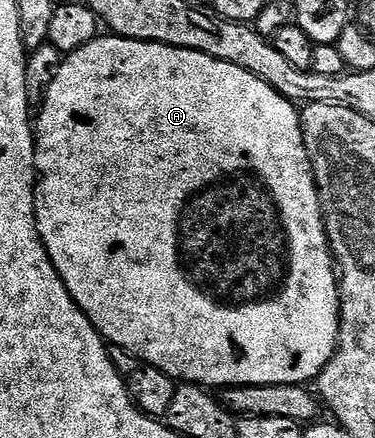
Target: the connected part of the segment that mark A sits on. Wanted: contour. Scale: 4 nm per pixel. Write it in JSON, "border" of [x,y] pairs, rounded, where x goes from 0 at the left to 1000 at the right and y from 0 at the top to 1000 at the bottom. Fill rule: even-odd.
{"border":[[[549,116],[549,119],[547,119],[547,121],[544,121],[544,126],[541,126],[541,128],[536,128],[536,130],[280,130],[280,148],[267,148],[267,144],[264,144],[264,142],[261,142],[261,139],[256,139],[256,137],[253,137],[253,135],[237,135],[237,139],[189,139],[189,137],[200,137],[200,135],[173,135],[173,137],[168,137],[168,139],[173,139],[173,142],[168,142],[168,144],[165,144],[165,148],[163,148],[163,151],[157,151],[157,153],[155,153],[155,158],[152,158],[152,169],[147,169],[147,171],[144,171],[144,176],[141,176],[141,187],[136,187],[136,189],[133,189],[133,194],[131,194],[131,187],[128,187],[128,194],[125,194],[125,201],[123,201],[123,203],[120,203],[120,205],[117,205],[117,212],[115,212],[115,219],[112,219],[112,221],[109,221],[109,224],[107,224],[107,231],[104,231],[104,237],[109,237],[109,260],[104,260],[104,263],[101,263],[101,267],[99,267],[99,260],[96,260],[96,267],[93,267],[93,283],[91,283],[91,324],[88,324],[88,333],[91,333],[91,336],[93,336],[93,372],[91,372],[91,374],[88,374],[88,377],[91,377],[91,381],[93,381],[93,384],[96,384],[96,386],[99,386],[99,434],[96,434],[96,436],[93,436],[93,509],[96,509],[96,511],[99,511],[99,525],[101,525],[101,527],[104,527],[104,537],[107,537],[107,539],[109,539],[109,553],[112,553],[112,555],[115,555],[115,564],[117,564],[117,566],[120,566],[120,571],[123,571],[123,573],[125,573],[125,582],[128,582],[128,584],[131,584],[131,589],[133,589],[133,591],[136,591],[136,600],[139,600],[139,603],[141,603],[141,607],[144,607],[144,610],[147,610],[147,619],[149,619],[149,621],[152,621],[152,623],[155,623],[155,626],[157,626],[157,630],[160,630],[160,632],[163,632],[163,635],[165,635],[165,637],[168,637],[168,646],[171,646],[171,648],[173,648],[173,653],[176,653],[176,655],[179,655],[179,664],[181,664],[181,667],[184,667],[184,671],[189,671],[189,676],[195,676],[195,680],[197,680],[197,683],[200,683],[200,692],[203,692],[203,694],[205,694],[205,699],[211,699],[211,701],[213,701],[213,705],[216,705],[216,708],[219,708],[219,710],[221,710],[221,712],[224,712],[224,715],[227,715],[227,717],[232,717],[232,721],[237,721],[237,726],[240,726],[240,728],[243,728],[243,737],[245,737],[245,740],[248,740],[248,744],[251,744],[251,747],[253,747],[253,749],[259,749],[259,751],[261,751],[261,753],[264,753],[264,756],[267,756],[267,758],[269,758],[269,767],[272,767],[272,769],[277,769],[277,772],[280,772],[280,776],[283,776],[283,781],[288,781],[288,785],[291,785],[291,788],[293,788],[293,790],[301,790],[301,792],[309,792],[309,788],[315,788],[315,792],[317,792],[317,795],[323,795],[323,797],[325,797],[325,801],[328,801],[328,804],[333,804],[333,806],[347,806],[347,811],[349,811],[349,813],[355,813],[355,815],[368,815],[368,820],[371,820],[371,822],[376,822],[376,824],[368,824],[368,826],[376,826],[376,829],[384,829],[384,831],[387,831],[387,833],[389,833],[389,836],[397,836],[397,838],[405,838],[405,840],[413,840],[413,842],[421,842],[421,845],[424,845],[424,847],[435,847],[435,849],[437,849],[437,852],[440,852],[440,854],[443,854],[443,856],[445,856],[445,858],[448,858],[448,861],[459,861],[459,863],[461,863],[461,868],[464,868],[464,870],[469,870],[469,872],[475,872],[475,874],[501,874],[501,877],[507,877],[507,879],[531,879],[531,881],[539,881],[539,884],[571,884],[571,881],[568,881],[568,879],[579,879],[579,881],[576,881],[576,884],[619,884],[619,881],[627,881],[627,879],[811,879],[811,881],[821,881],[821,879],[824,879],[824,877],[827,877],[827,874],[835,874],[835,872],[843,872],[843,868],[845,868],[845,861],[848,861],[848,858],[851,858],[851,854],[856,854],[856,849],[861,849],[861,847],[864,847],[864,842],[867,842],[867,840],[869,840],[869,838],[872,838],[872,829],[875,829],[875,826],[877,826],[877,824],[880,824],[880,822],[883,822],[883,817],[888,817],[888,806],[891,806],[891,801],[896,801],[896,799],[899,799],[899,767],[901,767],[901,765],[904,765],[904,756],[907,756],[907,753],[909,753],[909,692],[912,692],[912,683],[909,683],[909,664],[907,664],[907,658],[904,658],[904,626],[901,626],[901,619],[899,619],[899,610],[896,610],[896,603],[893,603],[893,598],[891,598],[891,594],[888,594],[888,578],[885,578],[885,573],[883,573],[883,571],[877,571],[877,548],[875,548],[875,546],[872,546],[872,537],[869,537],[869,534],[867,534],[867,502],[864,502],[864,500],[861,500],[861,491],[859,491],[859,489],[856,489],[856,466],[853,466],[853,463],[851,463],[851,445],[848,445],[848,443],[845,443],[845,420],[843,420],[843,418],[840,418],[840,409],[837,409],[837,406],[835,406],[835,384],[832,384],[832,381],[829,381],[829,372],[827,372],[827,370],[824,370],[824,356],[821,356],[821,354],[819,354],[819,336],[816,336],[816,333],[813,333],[813,320],[811,320],[811,317],[808,317],[808,299],[805,299],[805,297],[803,297],[803,263],[800,263],[800,256],[797,256],[797,249],[795,249],[795,242],[792,242],[792,240],[789,240],[789,237],[784,237],[784,233],[779,233],[779,231],[773,231],[773,228],[771,228],[771,224],[765,224],[765,221],[755,221],[755,219],[749,219],[749,215],[744,215],[744,212],[733,212],[733,210],[725,210],[725,208],[712,208],[712,196],[709,196],[709,194],[707,194],[707,192],[704,192],[704,189],[701,189],[701,180],[691,180],[691,178],[688,178],[688,176],[683,176],[683,174],[680,174],[680,171],[669,171],[669,169],[667,169],[667,167],[664,167],[664,164],[659,164],[659,162],[656,162],[656,160],[648,160],[648,158],[640,158],[640,155],[637,155],[637,151],[629,151],[629,148],[624,148],[624,144],[611,144],[611,142],[600,142],[600,139],[592,139],[592,137],[589,137],[589,132],[587,132],[587,128],[579,128],[579,126],[571,126],[571,123],[568,123],[568,121],[565,121],[565,119],[557,119],[557,116]],[[648,381],[669,381],[669,386],[675,386],[675,390],[696,390],[696,395],[595,395],[595,390],[627,390],[627,386],[648,386]]]}

